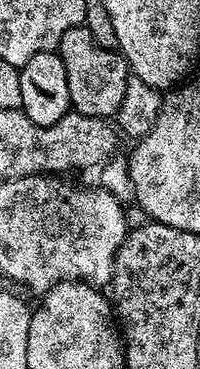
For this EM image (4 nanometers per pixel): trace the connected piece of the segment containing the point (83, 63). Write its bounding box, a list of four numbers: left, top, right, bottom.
[57,25,129,119]

